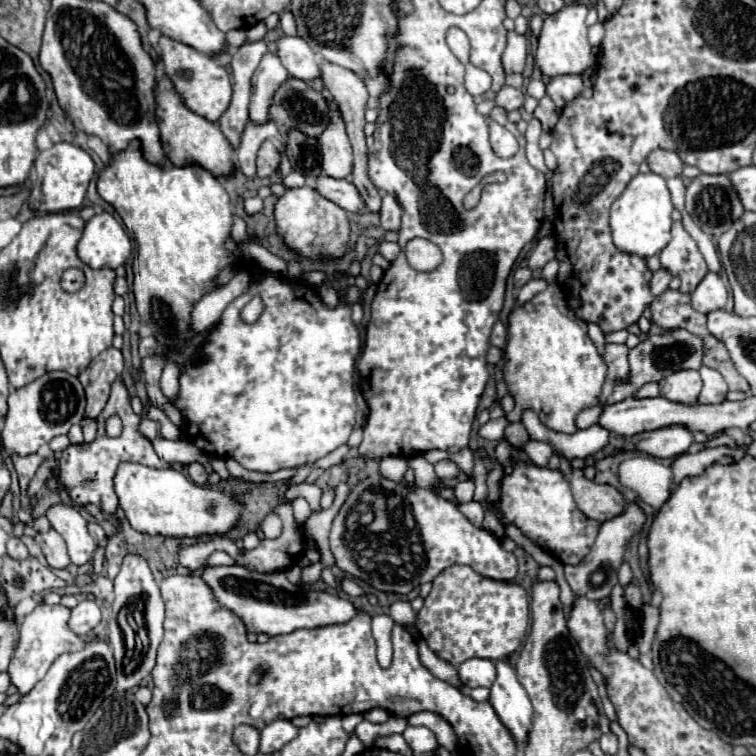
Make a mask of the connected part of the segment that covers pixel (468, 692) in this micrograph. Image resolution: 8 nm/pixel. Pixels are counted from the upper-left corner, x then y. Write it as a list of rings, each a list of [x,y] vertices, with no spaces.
[[[461,686],[459,690],[461,690],[465,696],[473,698],[473,700],[477,700],[477,702],[483,702],[483,700],[489,698],[489,688],[465,688],[465,686]]]

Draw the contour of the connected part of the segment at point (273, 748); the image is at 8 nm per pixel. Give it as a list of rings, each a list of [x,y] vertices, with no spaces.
[[[279,718],[273,724],[267,724],[263,730],[259,730],[259,734],[261,734],[259,752],[273,754],[281,750],[289,740],[293,740],[293,736],[297,736],[297,728],[289,720]]]

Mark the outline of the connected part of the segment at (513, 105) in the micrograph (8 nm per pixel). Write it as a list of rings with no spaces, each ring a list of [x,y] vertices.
[[[503,86],[503,88],[497,92],[493,104],[495,104],[495,106],[501,106],[501,108],[505,108],[505,110],[517,110],[517,108],[523,106],[523,100],[525,100],[525,94],[523,94],[521,90],[511,88],[511,86]]]

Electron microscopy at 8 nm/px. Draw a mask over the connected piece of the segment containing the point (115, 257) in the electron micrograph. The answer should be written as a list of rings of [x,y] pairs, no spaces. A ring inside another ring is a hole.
[[[101,212],[85,222],[83,236],[77,244],[77,256],[83,264],[87,264],[91,268],[117,268],[117,266],[125,264],[129,254],[131,254],[131,240],[129,240],[127,232],[123,230],[123,226],[112,214]]]

